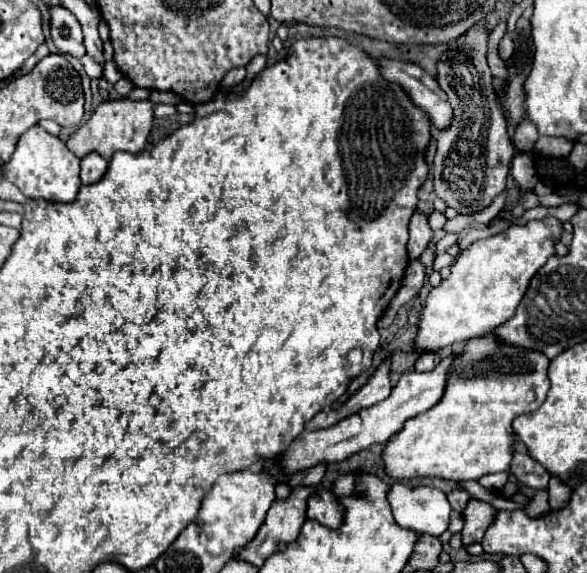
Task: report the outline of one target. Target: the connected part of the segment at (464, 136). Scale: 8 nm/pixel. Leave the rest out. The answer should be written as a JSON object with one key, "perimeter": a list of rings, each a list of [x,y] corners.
{"perimeter":[[[480,23],[474,25],[466,35],[454,41],[454,47],[442,55],[438,63],[438,83],[442,91],[446,91],[452,107],[454,107],[454,121],[448,131],[442,131],[438,137],[438,151],[434,157],[434,191],[436,197],[442,199],[448,207],[456,209],[462,215],[474,215],[494,201],[496,195],[500,195],[506,187],[506,175],[512,161],[512,143],[506,131],[506,119],[504,111],[498,105],[498,99],[494,95],[492,87],[492,73],[486,65],[486,41],[490,31],[484,29]]]}

